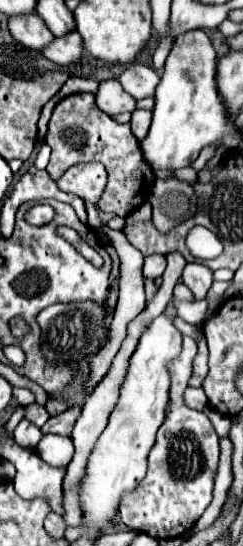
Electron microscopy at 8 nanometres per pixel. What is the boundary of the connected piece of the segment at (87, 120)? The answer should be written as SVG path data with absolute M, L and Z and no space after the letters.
M76 93L64 97L48 123L46 143L52 147L52 157L46 167L52 179L60 179L68 167L84 161L98 161L108 171L106 189L98 201L98 209L104 213L114 213L118 217L128 217L152 195L152 183L156 181L152 167L148 167L140 143L130 131L130 123L118 123L100 111L94 103L92 93Z

